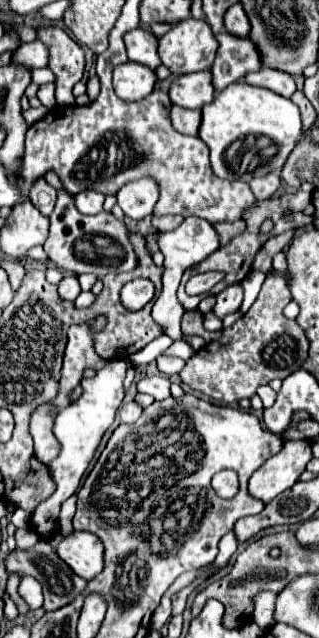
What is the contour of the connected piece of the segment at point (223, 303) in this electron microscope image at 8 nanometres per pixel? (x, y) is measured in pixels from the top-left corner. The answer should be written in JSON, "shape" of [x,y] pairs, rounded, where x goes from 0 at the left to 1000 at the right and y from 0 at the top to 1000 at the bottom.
{"shape":[[[727,447],[677,462],[671,491],[683,500],[702,500],[715,491],[746,487],[752,478],[759,478],[759,447]]]}

